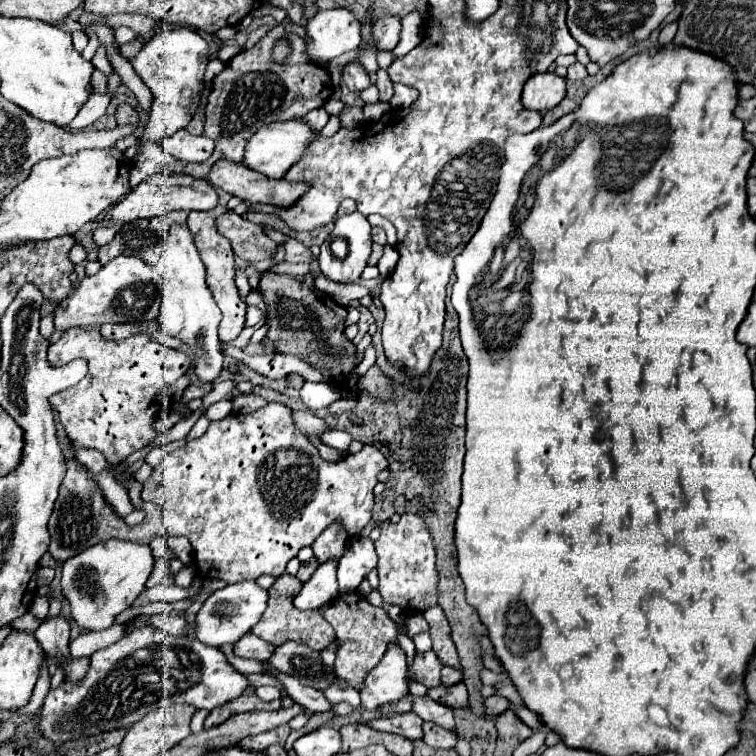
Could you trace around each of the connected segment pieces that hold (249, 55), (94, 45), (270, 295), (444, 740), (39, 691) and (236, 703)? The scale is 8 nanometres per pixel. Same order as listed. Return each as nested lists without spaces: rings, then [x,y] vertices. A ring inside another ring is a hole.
[[[286,16],[284,22],[274,26],[252,48],[242,50],[240,54],[236,54],[232,60],[226,62],[224,70],[214,78],[212,92],[208,96],[208,106],[206,106],[204,136],[216,142],[212,156],[206,162],[174,160],[170,170],[190,174],[196,178],[206,178],[210,164],[214,164],[220,158],[240,162],[244,158],[246,142],[258,132],[258,128],[286,118],[300,118],[310,110],[324,106],[324,102],[332,94],[332,80],[324,68],[308,62],[306,42],[298,34],[290,32],[288,24],[292,24],[292,20]],[[278,38],[288,38],[294,48],[286,64],[274,64],[270,58],[272,46]],[[268,68],[278,68],[278,70],[268,70]]]
[[[85,30],[87,36],[89,37],[89,42],[85,49],[82,52],[82,57],[87,61],[92,61],[94,55],[96,54],[96,51],[100,45],[100,42],[98,38],[96,38],[96,35],[91,30]]]
[[[266,272],[260,280],[266,304],[268,334],[262,344],[272,346],[278,354],[294,354],[316,370],[328,370],[338,390],[348,388],[348,380],[356,370],[356,344],[346,338],[344,322],[348,308],[336,304],[328,294],[320,292],[310,274],[292,278],[288,274]]]
[[[424,722],[424,742],[434,748],[452,748],[456,744],[456,734],[434,722]]]
[[[46,662],[42,664],[42,670],[40,670],[40,678],[38,678],[30,702],[23,708],[19,709],[14,714],[22,716],[22,714],[34,714],[42,706],[46,695],[50,690],[50,674],[46,670]]]
[[[249,687],[242,696],[218,707],[218,710],[212,710],[206,718],[206,728],[212,728],[212,726],[218,726],[222,722],[238,713],[243,713],[251,710],[266,710],[274,711],[281,707],[282,698],[273,701],[262,701],[258,698],[254,687]]]

